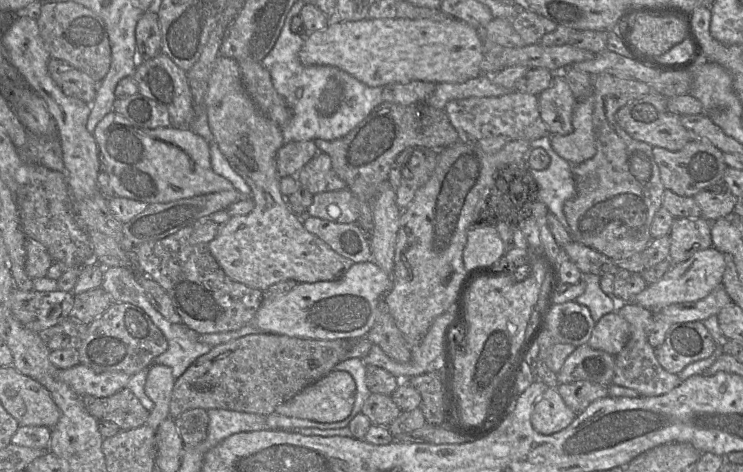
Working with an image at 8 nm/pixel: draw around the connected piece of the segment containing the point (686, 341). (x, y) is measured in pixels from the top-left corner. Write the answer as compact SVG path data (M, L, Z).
M703 321L672 323L655 356L664 370L678 374L690 363L717 353L717 348Z

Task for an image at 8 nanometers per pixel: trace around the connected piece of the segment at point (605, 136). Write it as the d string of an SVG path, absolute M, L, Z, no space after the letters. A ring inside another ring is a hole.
M611 74L593 77L594 110L592 124L595 134L596 154L586 161L571 165L576 195L564 203L563 211L572 241L590 247L611 260L626 259L644 251L652 241L651 224L662 207L665 188L660 179L659 168L652 154L652 146L630 137L616 122L616 112L627 103L651 92L648 84L636 80L621 79Z

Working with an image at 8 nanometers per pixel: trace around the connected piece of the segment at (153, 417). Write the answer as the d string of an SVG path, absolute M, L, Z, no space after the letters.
M160 364L151 365L145 383L145 393L154 402L147 425L155 432L169 415L171 394L175 384L170 367Z

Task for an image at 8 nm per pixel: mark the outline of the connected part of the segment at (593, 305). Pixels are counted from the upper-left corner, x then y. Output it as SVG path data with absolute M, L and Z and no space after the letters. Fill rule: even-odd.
M582 274L585 282L585 291L574 301L580 305L586 306L596 323L603 315L615 312L618 303L613 296L607 296L600 288L600 276L594 274Z

